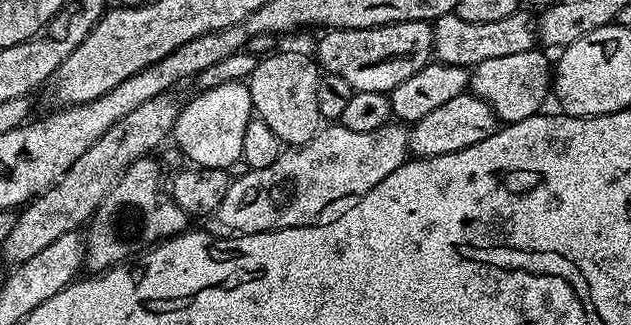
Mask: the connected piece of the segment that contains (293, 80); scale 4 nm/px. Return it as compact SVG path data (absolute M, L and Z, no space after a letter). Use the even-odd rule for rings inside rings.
M276 50L264 56L255 70L247 80L247 86L251 93L252 103L256 116L269 125L279 141L289 147L301 146L314 138L320 131L322 117L319 113L319 105L316 100L318 88L318 77L321 74L317 61L301 51L280 51Z

